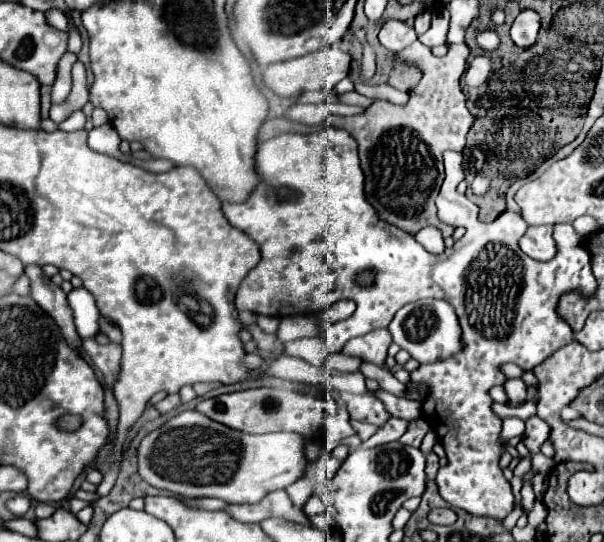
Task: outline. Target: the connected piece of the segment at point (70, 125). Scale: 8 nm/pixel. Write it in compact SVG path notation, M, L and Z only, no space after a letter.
M75 111L63 123L59 123L59 129L63 129L63 131L79 131L83 127L85 127L85 113L83 111Z

